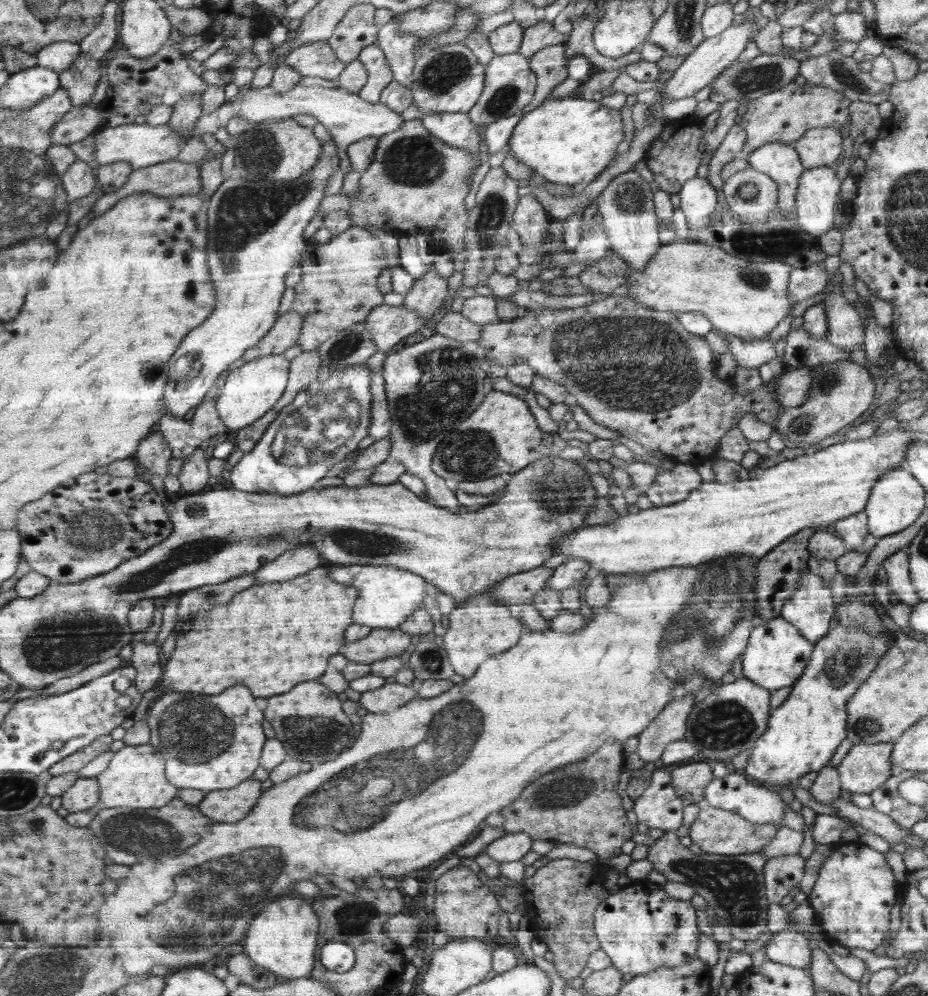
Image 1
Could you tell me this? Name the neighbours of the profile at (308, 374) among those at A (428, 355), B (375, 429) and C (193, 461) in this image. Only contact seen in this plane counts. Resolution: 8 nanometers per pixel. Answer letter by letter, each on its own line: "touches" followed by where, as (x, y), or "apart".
A: apart
B: apart
C: apart

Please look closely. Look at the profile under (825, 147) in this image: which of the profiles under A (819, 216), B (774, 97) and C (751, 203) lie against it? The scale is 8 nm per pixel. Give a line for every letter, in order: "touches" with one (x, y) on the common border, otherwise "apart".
A: touches (818, 166)
B: touches (817, 127)
C: apart

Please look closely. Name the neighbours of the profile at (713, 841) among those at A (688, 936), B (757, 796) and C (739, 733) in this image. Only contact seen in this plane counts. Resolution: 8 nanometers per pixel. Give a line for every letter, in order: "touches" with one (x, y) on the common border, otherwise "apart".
A: apart
B: touches (740, 815)
C: apart

